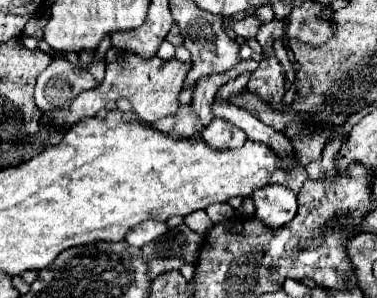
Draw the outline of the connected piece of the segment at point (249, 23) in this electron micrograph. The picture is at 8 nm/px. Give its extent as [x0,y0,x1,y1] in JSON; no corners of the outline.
[229,16,261,38]

